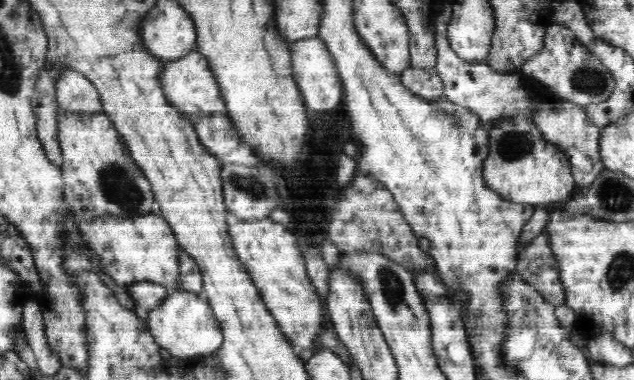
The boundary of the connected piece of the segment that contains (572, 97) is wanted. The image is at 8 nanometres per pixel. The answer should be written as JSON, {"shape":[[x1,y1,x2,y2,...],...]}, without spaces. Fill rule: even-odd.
{"shape":[[555,22,547,27,543,48,525,61,521,72,537,81,544,90,582,107,605,102,615,90,615,78,607,68,579,42,571,29]]}

